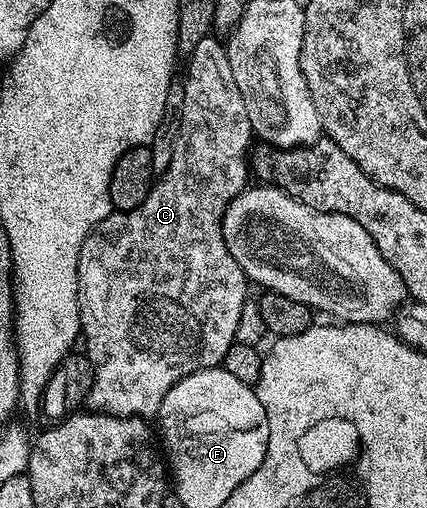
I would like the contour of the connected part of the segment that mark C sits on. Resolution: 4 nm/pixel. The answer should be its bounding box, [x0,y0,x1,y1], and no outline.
[77,36,255,419]

